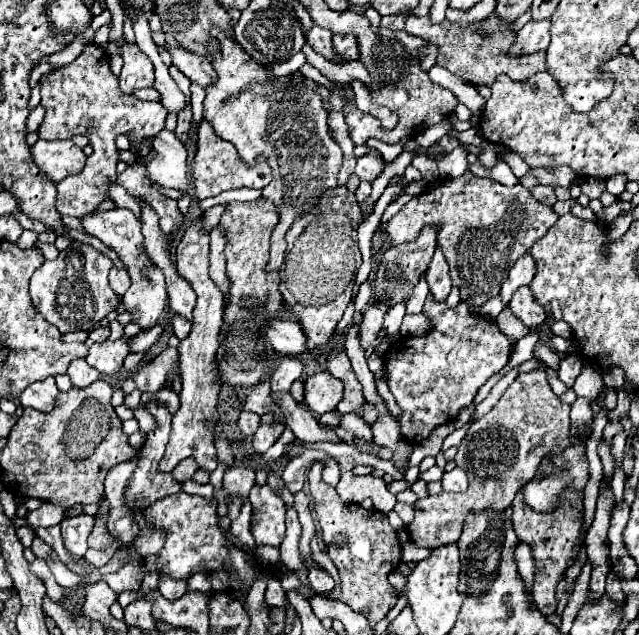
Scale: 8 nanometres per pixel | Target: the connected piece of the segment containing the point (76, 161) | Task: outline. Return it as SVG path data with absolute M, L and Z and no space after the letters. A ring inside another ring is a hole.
M37 140L31 148L35 164L53 180L61 182L69 174L77 174L85 168L85 152L73 144L73 140Z

